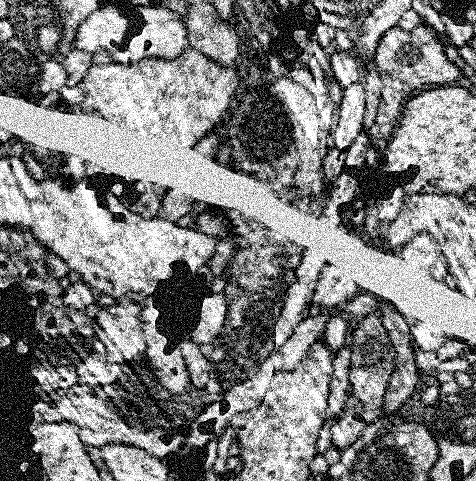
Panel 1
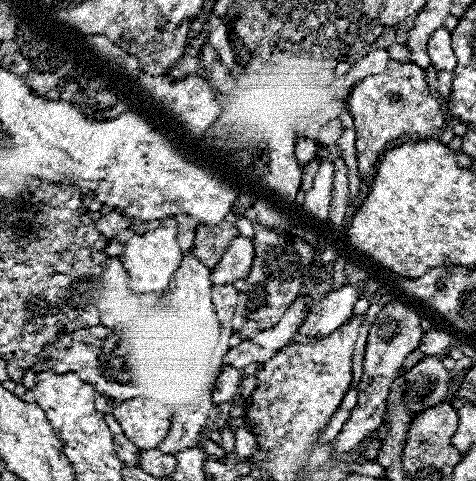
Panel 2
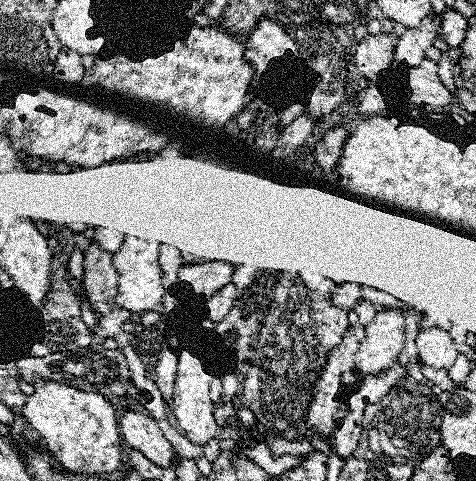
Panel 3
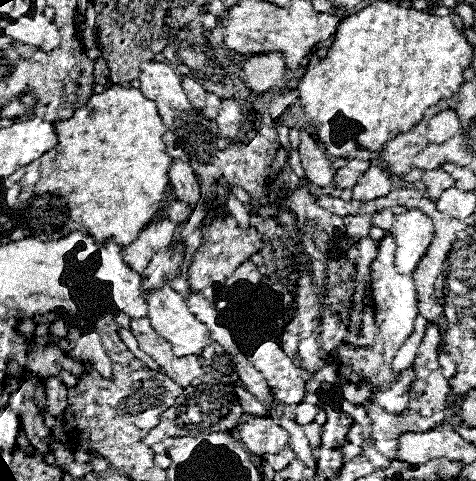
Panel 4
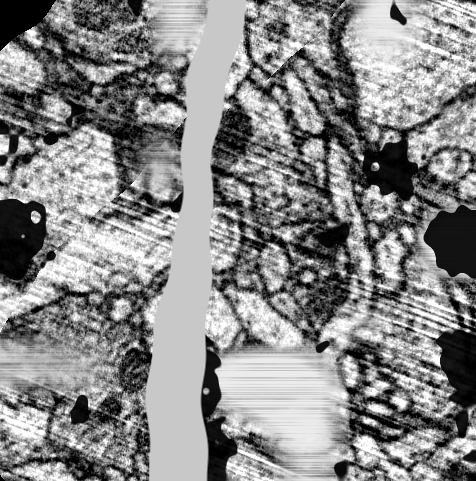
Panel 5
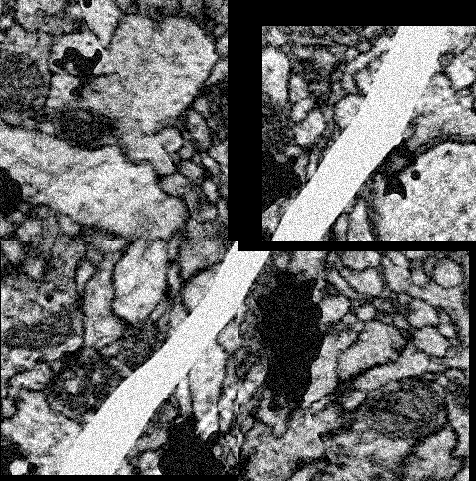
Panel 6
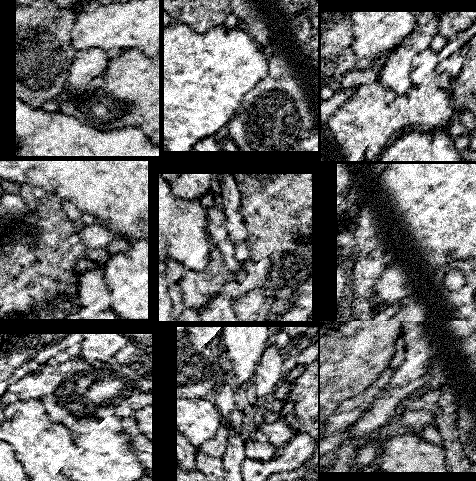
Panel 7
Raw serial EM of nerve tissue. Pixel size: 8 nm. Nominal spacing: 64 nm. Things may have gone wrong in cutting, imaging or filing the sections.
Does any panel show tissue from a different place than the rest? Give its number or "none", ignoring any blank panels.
none

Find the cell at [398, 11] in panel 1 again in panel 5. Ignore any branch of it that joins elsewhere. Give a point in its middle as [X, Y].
[240, 66]

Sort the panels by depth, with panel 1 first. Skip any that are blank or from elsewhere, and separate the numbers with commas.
1, 5, 2, 7, 6, 4, 3

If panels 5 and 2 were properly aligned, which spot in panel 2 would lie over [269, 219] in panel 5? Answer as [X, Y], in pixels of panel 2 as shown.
[262, 215]

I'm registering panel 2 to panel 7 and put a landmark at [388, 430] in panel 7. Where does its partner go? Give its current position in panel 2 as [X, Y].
[345, 466]

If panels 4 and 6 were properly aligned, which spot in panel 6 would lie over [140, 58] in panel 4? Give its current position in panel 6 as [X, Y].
[266, 33]

